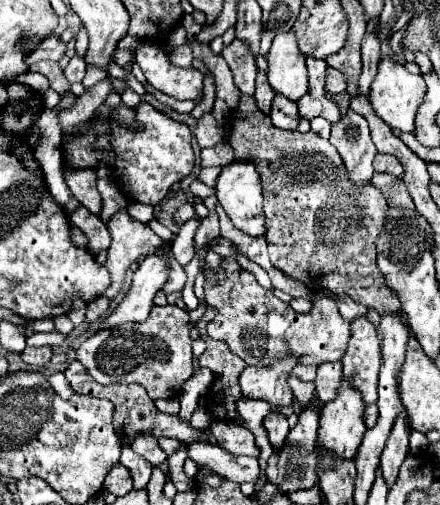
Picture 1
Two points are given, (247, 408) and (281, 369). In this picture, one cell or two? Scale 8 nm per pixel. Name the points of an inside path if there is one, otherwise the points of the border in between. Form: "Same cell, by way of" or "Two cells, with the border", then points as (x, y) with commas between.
Two cells, with the border (248, 398), (260, 399), (263, 401), (268, 401), (272, 404), (278, 404), (283, 406), (289, 406), (290, 404), (292, 404)

